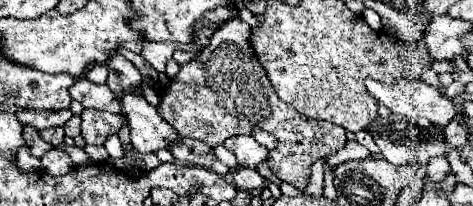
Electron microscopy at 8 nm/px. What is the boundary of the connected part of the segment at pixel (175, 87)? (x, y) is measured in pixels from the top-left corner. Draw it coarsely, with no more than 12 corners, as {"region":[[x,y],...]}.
{"region":[[237,16],[181,66],[159,104],[211,148],[255,126],[299,190],[347,142],[279,100]]}

